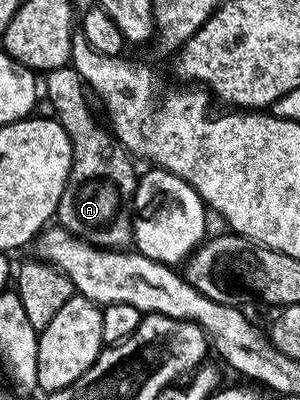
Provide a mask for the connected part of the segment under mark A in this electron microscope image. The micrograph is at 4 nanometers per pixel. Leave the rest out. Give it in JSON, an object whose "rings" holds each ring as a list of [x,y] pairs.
{"rings":[[[55,68],[46,73],[45,80],[47,100],[55,111],[52,112],[54,119],[69,134],[73,150],[69,178],[61,194],[57,213],[58,227],[73,234],[78,240],[94,244],[96,248],[126,249],[132,243],[130,219],[115,219],[118,218],[123,203],[126,200],[128,203],[135,194],[137,171],[131,165],[132,157],[127,154],[115,156],[115,144],[111,141],[110,134],[95,121],[95,116],[87,105],[88,93],[84,82],[75,68]]]}

